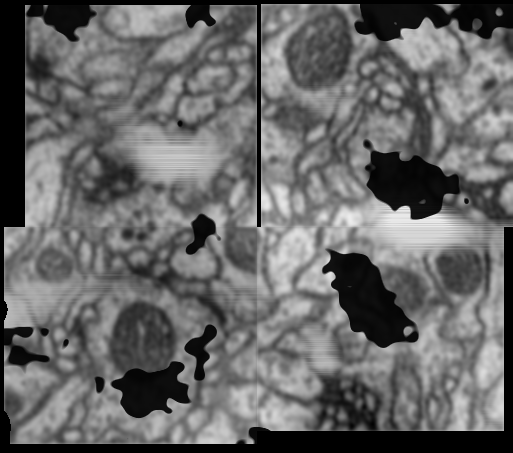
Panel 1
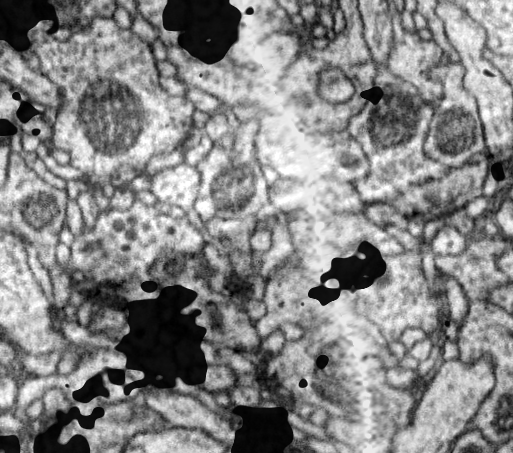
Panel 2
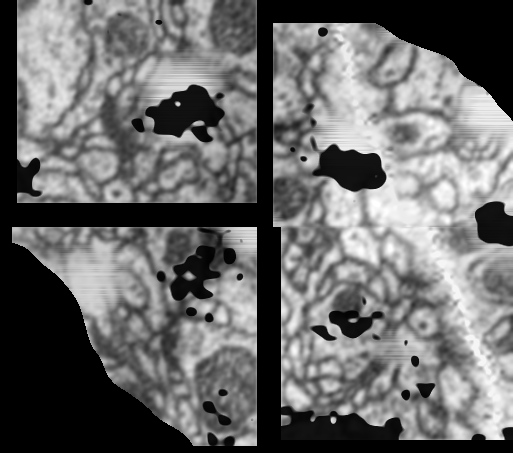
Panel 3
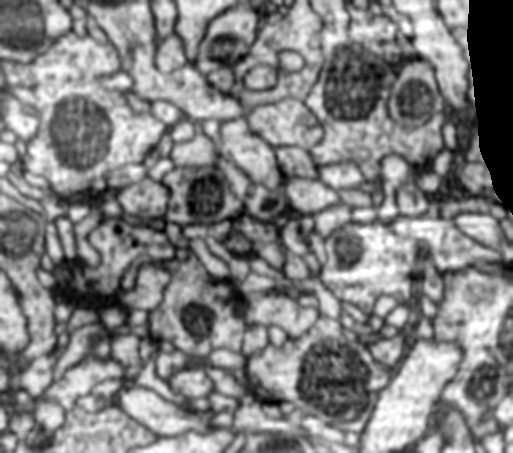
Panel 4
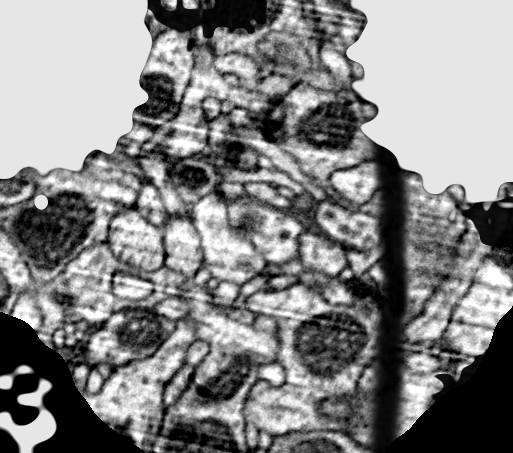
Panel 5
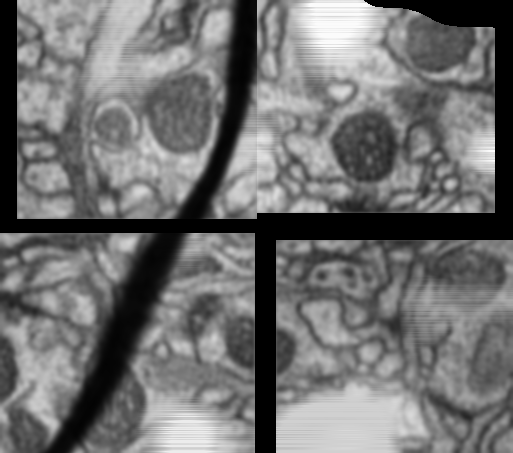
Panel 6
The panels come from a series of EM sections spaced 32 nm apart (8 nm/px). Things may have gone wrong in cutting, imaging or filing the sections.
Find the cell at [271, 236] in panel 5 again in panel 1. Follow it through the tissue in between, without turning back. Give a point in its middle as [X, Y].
[248, 250]

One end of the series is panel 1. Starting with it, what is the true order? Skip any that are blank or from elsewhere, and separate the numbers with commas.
1, 2, 3, 4, 6, 5

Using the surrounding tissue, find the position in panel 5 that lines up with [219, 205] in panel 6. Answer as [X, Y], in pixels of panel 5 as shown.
[201, 193]

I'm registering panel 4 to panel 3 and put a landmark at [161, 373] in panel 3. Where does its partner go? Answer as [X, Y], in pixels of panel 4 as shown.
[276, 419]

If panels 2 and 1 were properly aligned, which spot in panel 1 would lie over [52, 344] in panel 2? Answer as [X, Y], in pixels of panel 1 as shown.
[59, 145]

